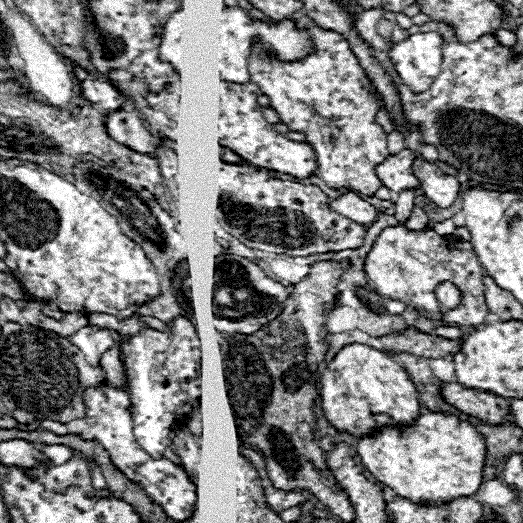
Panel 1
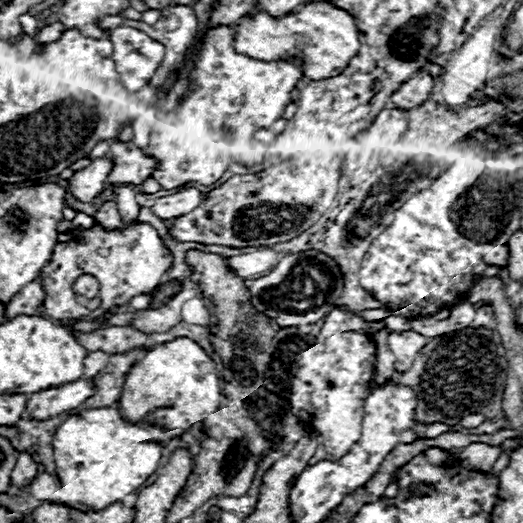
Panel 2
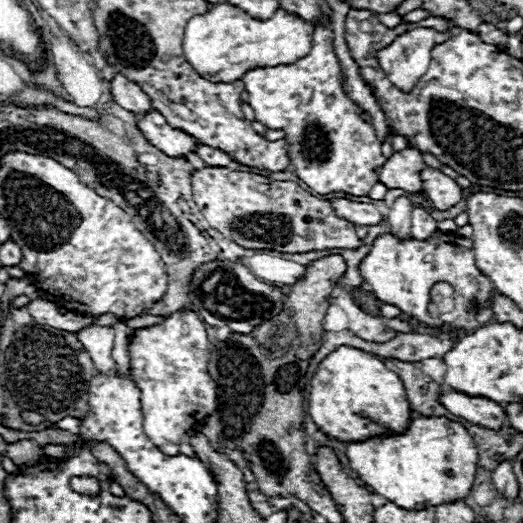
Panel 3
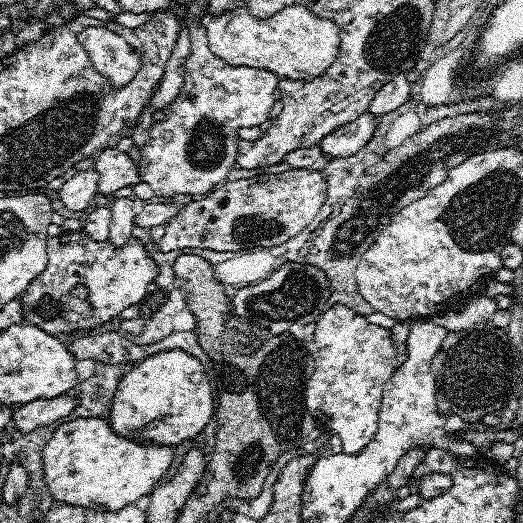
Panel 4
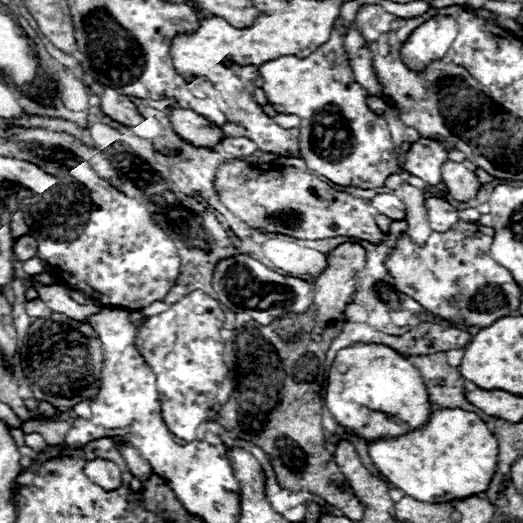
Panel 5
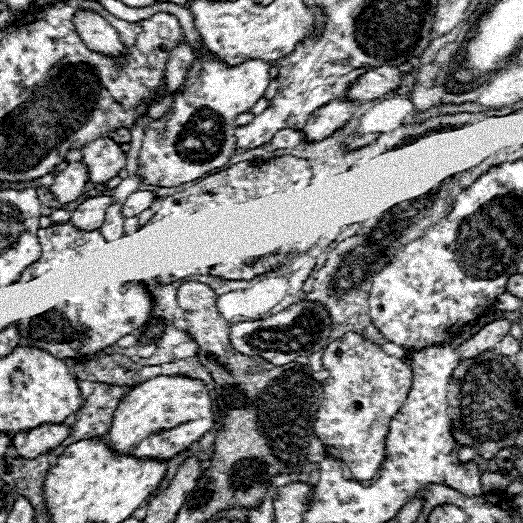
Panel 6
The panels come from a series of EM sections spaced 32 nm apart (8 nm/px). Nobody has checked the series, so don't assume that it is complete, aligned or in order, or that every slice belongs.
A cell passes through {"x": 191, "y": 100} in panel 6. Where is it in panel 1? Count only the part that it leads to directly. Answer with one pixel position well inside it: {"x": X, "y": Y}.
{"x": 326, "y": 96}

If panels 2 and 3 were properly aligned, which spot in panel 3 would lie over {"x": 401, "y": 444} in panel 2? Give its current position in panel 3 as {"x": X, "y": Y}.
{"x": 103, "y": 441}

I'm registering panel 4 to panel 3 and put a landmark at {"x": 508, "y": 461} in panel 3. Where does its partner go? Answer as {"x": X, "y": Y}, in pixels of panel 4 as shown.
{"x": 14, "y": 461}

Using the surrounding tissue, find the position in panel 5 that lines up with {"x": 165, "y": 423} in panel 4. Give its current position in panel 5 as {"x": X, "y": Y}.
{"x": 371, "y": 412}

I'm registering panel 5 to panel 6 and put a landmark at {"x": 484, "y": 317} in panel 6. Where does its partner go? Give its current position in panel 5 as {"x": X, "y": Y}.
{"x": 60, "y": 281}

